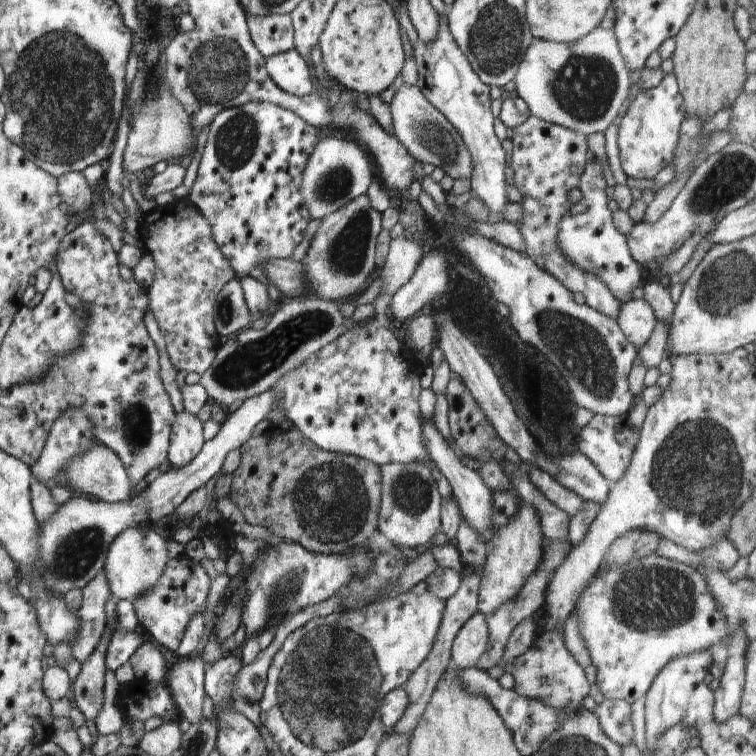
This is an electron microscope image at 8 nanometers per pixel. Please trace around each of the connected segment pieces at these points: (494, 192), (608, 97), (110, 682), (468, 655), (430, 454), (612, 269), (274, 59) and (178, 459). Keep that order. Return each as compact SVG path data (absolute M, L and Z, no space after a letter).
M439 15L437 35L430 41L418 39L413 44L414 60L419 74L415 84L422 94L456 127L472 159L470 179L473 196L481 198L489 208L489 222L502 221L501 210L506 206L506 153L493 129L494 116L490 111L490 87L470 66L466 55L451 35L446 15Z
M598 26L576 42L569 43L534 37L523 52L518 71L514 75L514 94L522 98L536 118L588 136L594 132L604 133L614 118L623 114L632 85L630 73L613 29Z
M108 669L105 671L102 708L93 720L102 738L112 735L113 732L119 732L126 722L118 704L119 682L116 680L115 673Z
M480 611L472 613L458 631L451 648L451 660L458 670L477 666L485 653L488 639L486 617Z
M423 420L422 425L422 438L425 444L426 454L429 460L433 463L435 467L444 475L444 478L450 483L454 500L459 506L462 518L473 528L477 530L479 535L483 536L483 539L488 541L496 530L493 528L491 523L491 492L482 478L479 472L474 469L469 469L464 466L459 459L459 456L454 453L446 442L445 438L440 434L438 428L433 423L433 421Z
M588 160L577 186L583 194L582 200L573 204L562 217L557 234L557 247L569 261L582 270L598 275L619 302L625 303L630 299L630 292L640 284L642 273L639 264L628 250L627 236L620 234L613 225L612 212L607 207L609 200L604 192L606 186L602 163Z
M295 48L266 58L265 67L278 88L288 94L303 97L314 92L313 70Z
M186 411L176 413L171 426L167 467L182 468L198 454L205 443L202 425L196 415Z

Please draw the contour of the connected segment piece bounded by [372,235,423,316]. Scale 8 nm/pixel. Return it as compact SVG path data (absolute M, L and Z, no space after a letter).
M402 235L390 241L384 266L378 273L383 280L382 292L372 304L378 316L390 315L390 303L394 293L412 278L423 257L421 243L410 239L410 236Z

